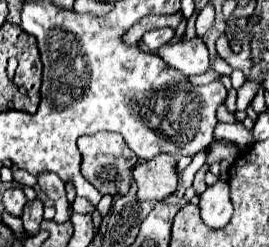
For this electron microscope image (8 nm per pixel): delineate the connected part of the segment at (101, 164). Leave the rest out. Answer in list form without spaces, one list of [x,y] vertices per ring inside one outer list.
[[[93,133],[93,135],[85,135],[79,137],[77,141],[79,153],[83,155],[83,165],[81,165],[81,175],[101,193],[101,195],[125,195],[131,189],[131,167],[137,163],[139,157],[135,157],[135,153],[131,153],[131,149],[127,149],[125,139],[119,133]]]

